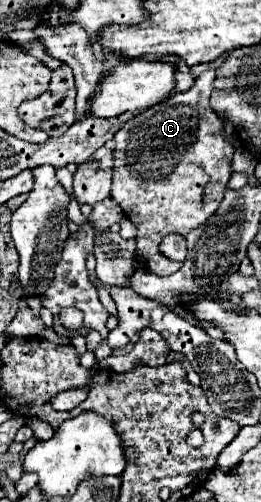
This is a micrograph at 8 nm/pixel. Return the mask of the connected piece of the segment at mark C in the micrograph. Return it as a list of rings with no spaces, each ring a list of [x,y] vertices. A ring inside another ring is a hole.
[[[215,70],[203,72],[191,90],[173,94],[161,104],[135,114],[113,138],[117,146],[111,198],[137,226],[135,254],[157,276],[169,276],[183,266],[183,262],[163,258],[159,242],[171,232],[187,236],[195,226],[207,222],[219,208],[233,174],[231,158],[235,148],[225,136],[223,120],[209,106],[213,80]]]

